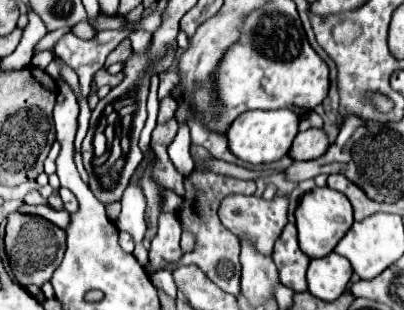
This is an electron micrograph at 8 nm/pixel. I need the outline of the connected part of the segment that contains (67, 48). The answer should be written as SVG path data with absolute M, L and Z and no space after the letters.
M128 24L120 30L104 30L98 32L92 40L82 40L74 36L72 32L62 36L58 44L54 46L54 52L58 58L68 64L78 76L80 76L80 88L82 94L88 96L90 93L90 82L94 74L104 66L106 56L124 40L128 38Z

